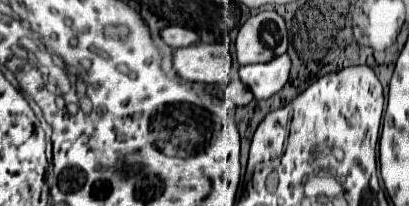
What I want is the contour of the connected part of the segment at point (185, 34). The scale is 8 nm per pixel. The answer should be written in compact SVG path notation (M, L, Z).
M164 27L160 31L160 37L170 47L186 47L198 41L198 35L186 27Z

